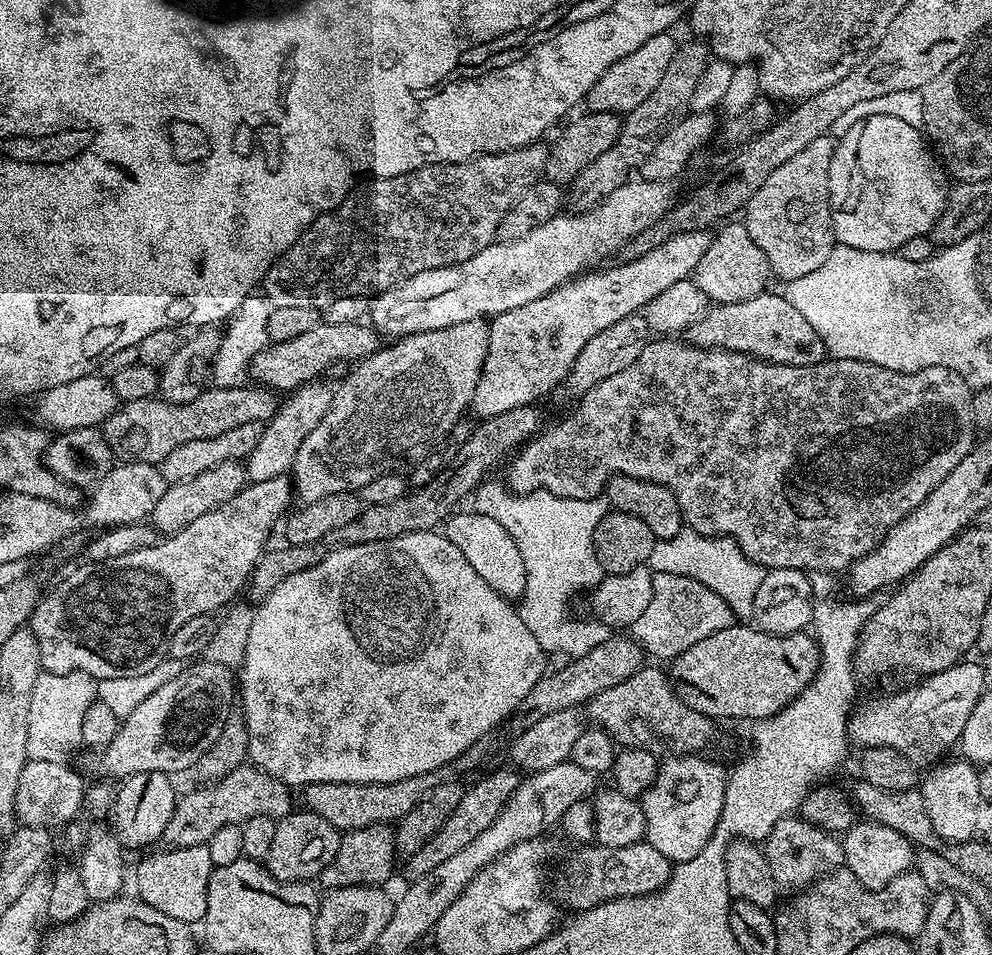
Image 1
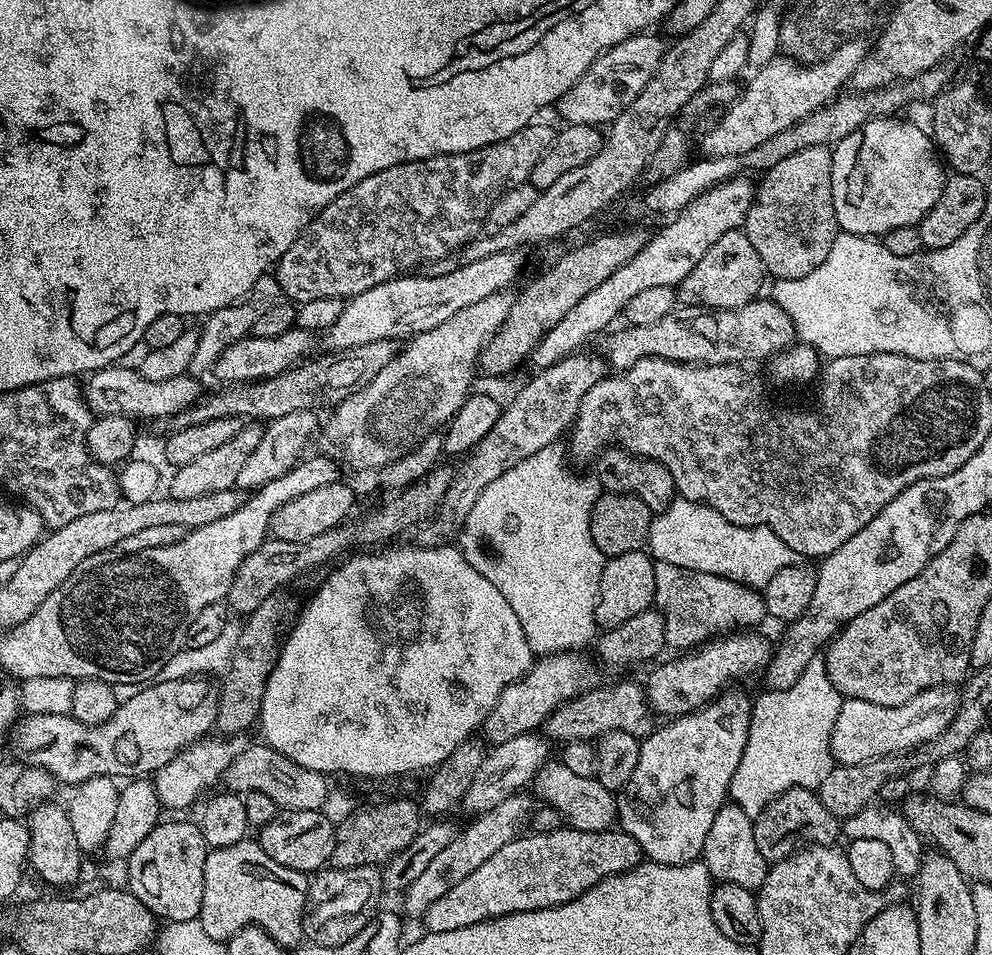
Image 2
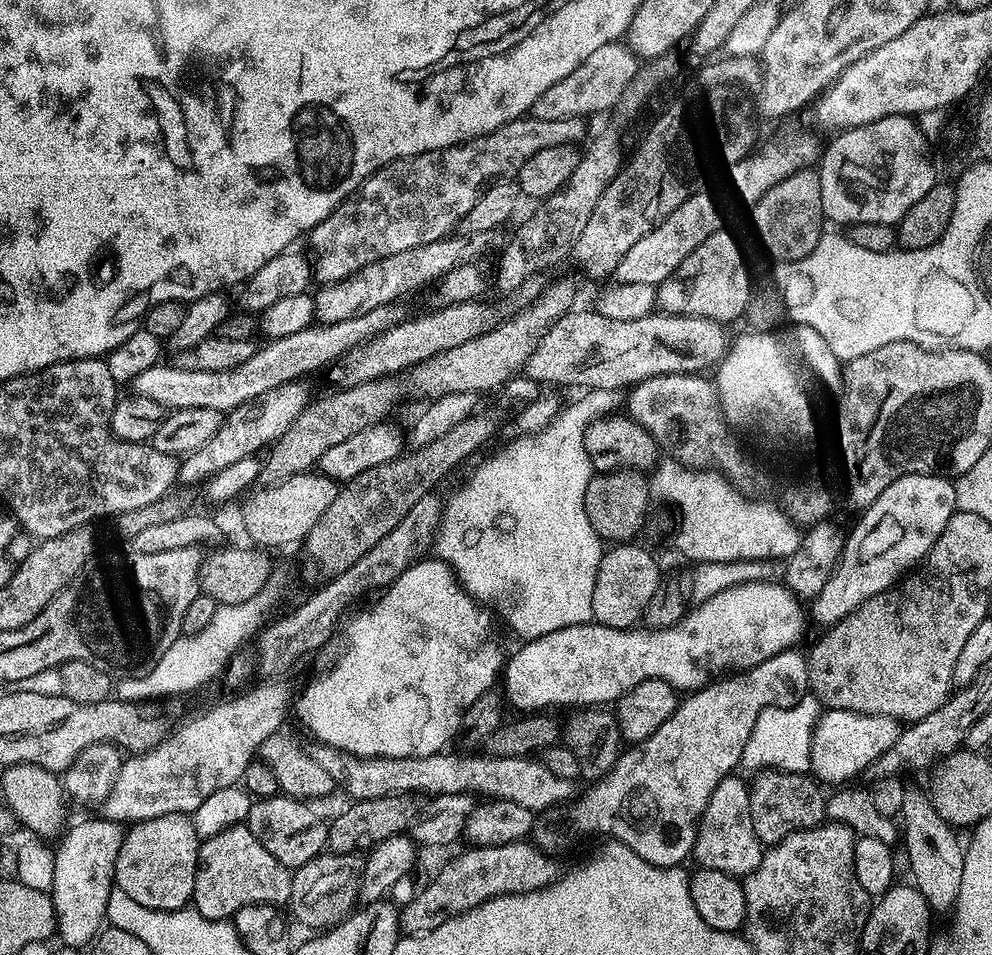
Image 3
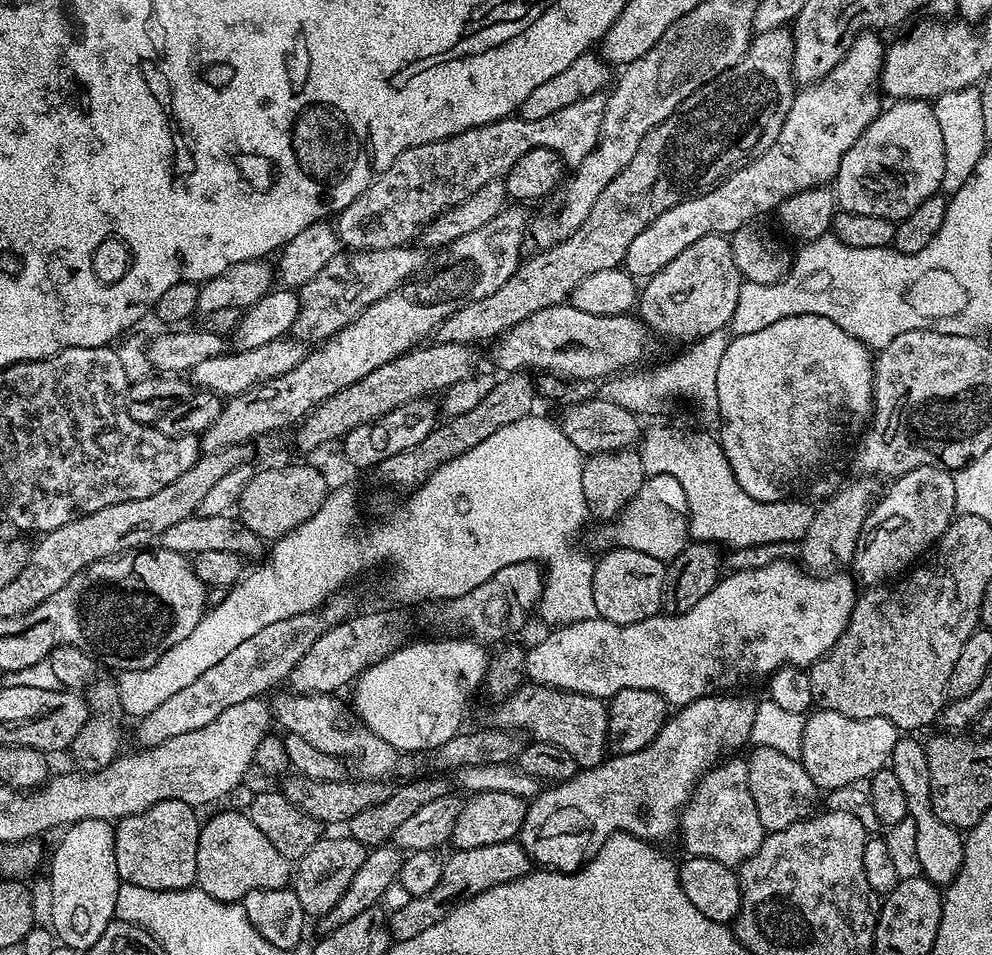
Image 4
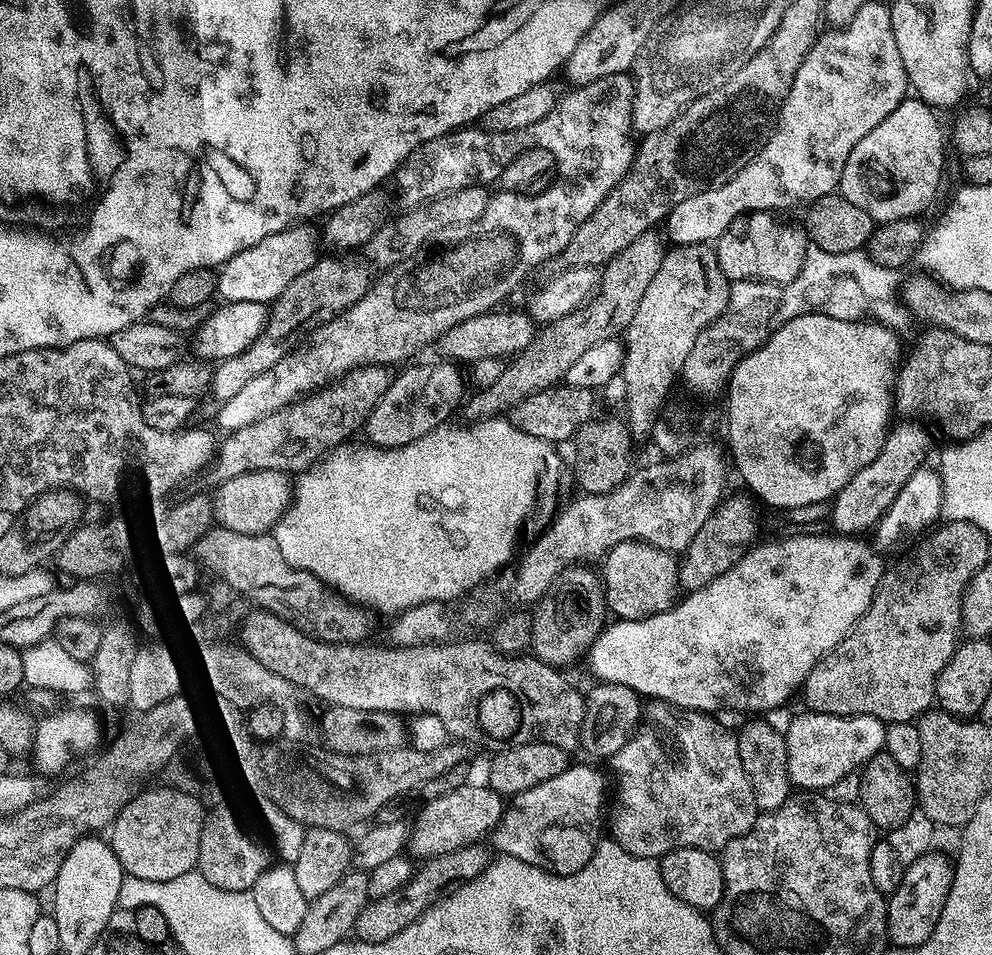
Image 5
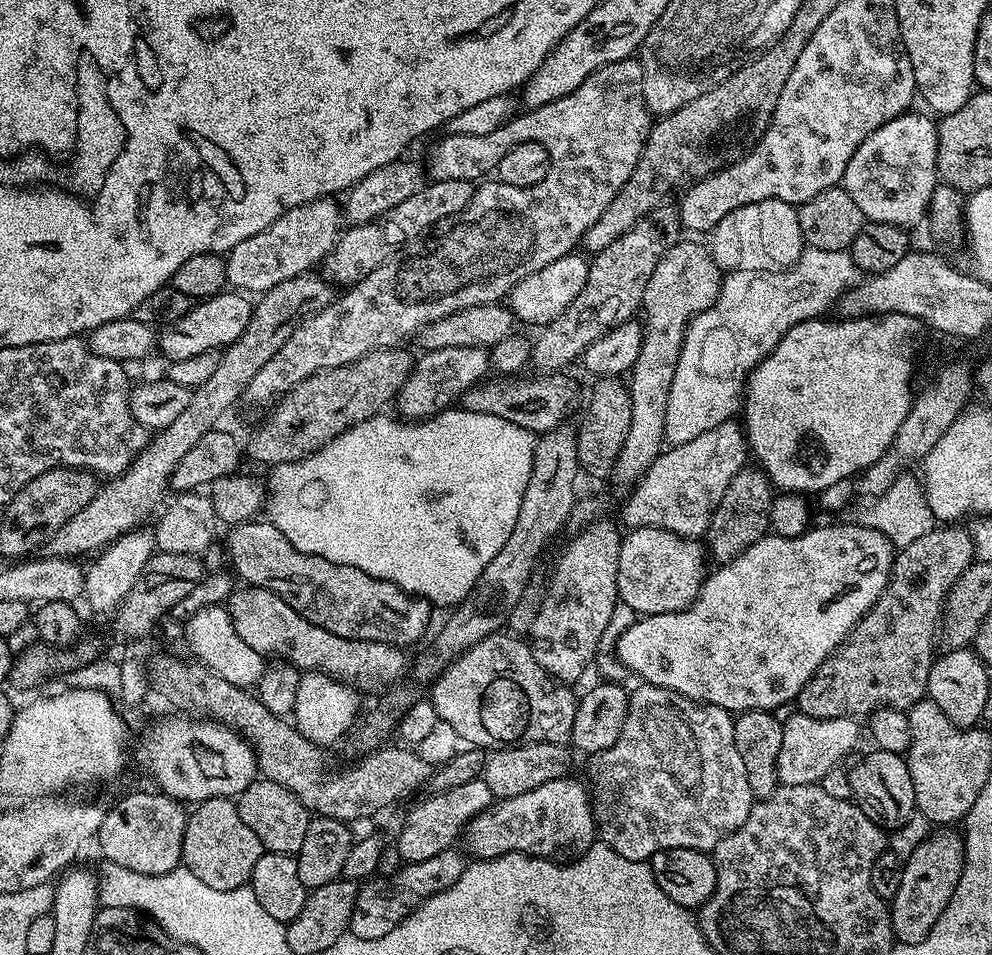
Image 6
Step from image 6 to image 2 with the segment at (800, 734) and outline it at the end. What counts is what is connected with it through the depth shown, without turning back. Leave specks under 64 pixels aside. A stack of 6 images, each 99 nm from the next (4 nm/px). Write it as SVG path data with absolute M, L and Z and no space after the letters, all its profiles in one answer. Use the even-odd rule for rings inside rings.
M952 686L931 688L902 706L874 706L874 702L841 699L834 734L830 738L832 759L836 764L857 764L883 756L907 754L937 740L948 729L959 704L957 689Z

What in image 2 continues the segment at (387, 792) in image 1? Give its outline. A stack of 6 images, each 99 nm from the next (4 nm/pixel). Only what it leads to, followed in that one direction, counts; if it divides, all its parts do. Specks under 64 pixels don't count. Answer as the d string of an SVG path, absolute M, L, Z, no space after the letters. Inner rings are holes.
M577 650L539 657L525 676L518 682L506 686L506 690L502 690L498 702L494 702L494 710L490 710L483 722L483 739L489 745L495 746L524 732L536 732L559 704L565 704L567 700L573 700L576 696L597 687L597 665L594 660L592 665L591 658L583 656L584 654L583 651Z

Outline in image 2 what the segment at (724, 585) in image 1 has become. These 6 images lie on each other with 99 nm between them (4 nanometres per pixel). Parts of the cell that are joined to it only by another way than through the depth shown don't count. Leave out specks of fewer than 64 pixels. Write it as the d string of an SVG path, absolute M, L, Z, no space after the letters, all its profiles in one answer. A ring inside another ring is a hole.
M683 498L673 499L668 507L653 517L646 546L649 555L657 562L720 575L757 590L763 589L779 570L800 560L797 552L769 527L738 526L707 504Z

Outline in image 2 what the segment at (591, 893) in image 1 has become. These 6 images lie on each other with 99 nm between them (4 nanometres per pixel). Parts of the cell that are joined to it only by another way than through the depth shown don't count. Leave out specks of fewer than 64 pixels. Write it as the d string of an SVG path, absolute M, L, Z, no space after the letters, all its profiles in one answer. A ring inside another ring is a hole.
M561 826L552 832L521 834L506 842L506 846L491 858L486 858L478 870L466 874L458 886L446 890L446 894L426 910L422 924L430 932L462 930L483 920L497 920L515 912L562 906L586 894L586 890L598 882L629 872L641 862L638 842L623 830L587 832Z

